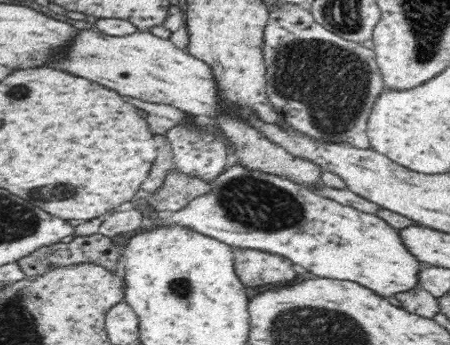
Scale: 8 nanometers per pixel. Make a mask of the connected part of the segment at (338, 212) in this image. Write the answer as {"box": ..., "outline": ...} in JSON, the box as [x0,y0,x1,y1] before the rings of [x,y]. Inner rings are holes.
{"box":[112,164,426,298],"outline":[[[237,164],[221,173],[212,182],[211,192],[195,198],[185,208],[174,212],[171,218],[159,220],[149,226],[143,224],[137,230],[115,236],[112,240],[115,245],[125,246],[136,234],[157,227],[174,226],[193,229],[201,235],[215,238],[230,247],[255,249],[283,256],[293,264],[301,264],[305,270],[313,272],[315,276],[321,276],[321,278],[359,282],[361,286],[375,290],[375,293],[383,298],[409,292],[417,287],[419,273],[426,266],[417,260],[411,252],[407,252],[407,247],[403,244],[399,231],[394,229],[385,219],[373,214],[365,214],[351,206],[339,204],[339,202],[319,195],[315,190],[305,189],[305,187],[277,177],[277,175],[249,171]]]}

